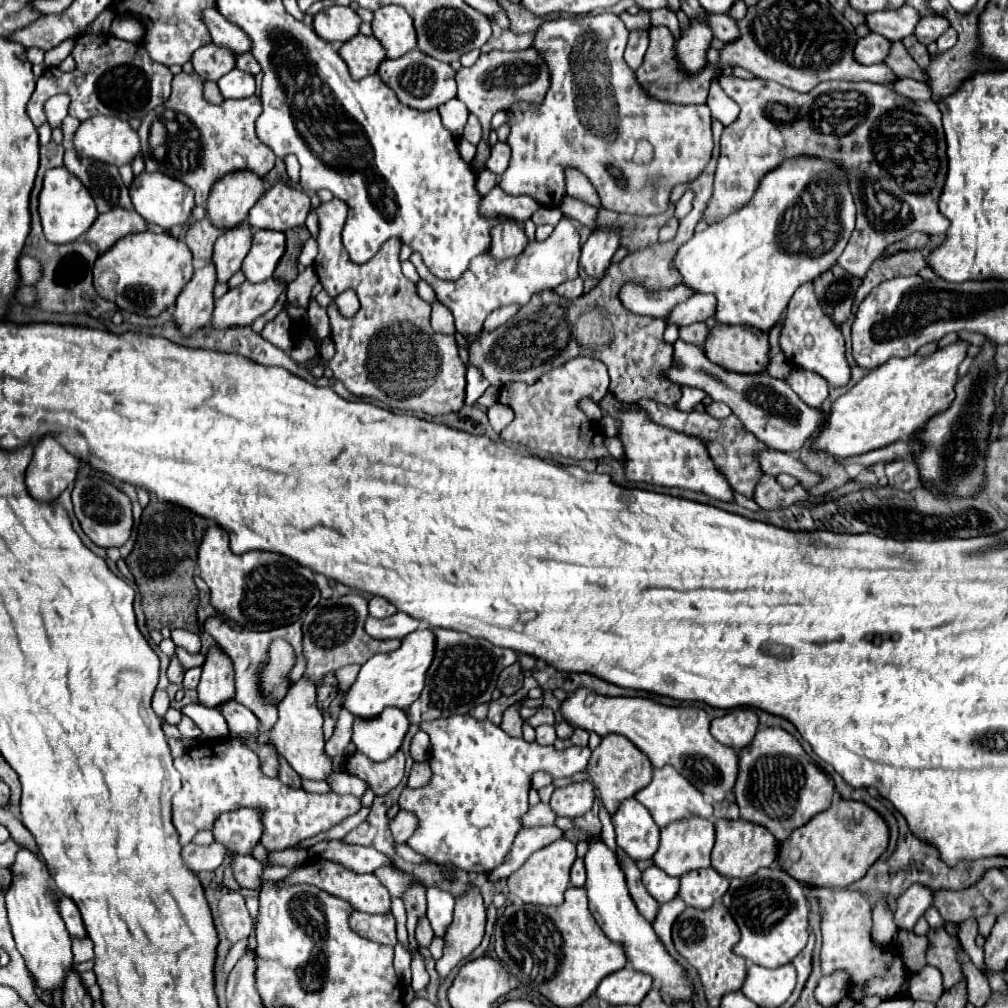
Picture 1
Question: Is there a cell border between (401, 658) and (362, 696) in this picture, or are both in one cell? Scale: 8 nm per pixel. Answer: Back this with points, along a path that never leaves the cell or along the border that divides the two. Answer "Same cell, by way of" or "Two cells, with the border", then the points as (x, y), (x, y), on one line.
Same cell, by way of (391, 672), (367, 680)

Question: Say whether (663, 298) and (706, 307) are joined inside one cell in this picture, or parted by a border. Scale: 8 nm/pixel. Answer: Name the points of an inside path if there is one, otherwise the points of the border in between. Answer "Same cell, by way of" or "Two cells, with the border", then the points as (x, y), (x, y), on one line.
Two cells, with the border (663, 319), (668, 316), (673, 306), (682, 301), (687, 301), (693, 294)

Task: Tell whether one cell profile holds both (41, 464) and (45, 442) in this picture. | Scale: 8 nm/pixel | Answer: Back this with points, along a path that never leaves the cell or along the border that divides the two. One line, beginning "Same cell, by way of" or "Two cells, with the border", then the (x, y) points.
Same cell, by way of (42, 453)

